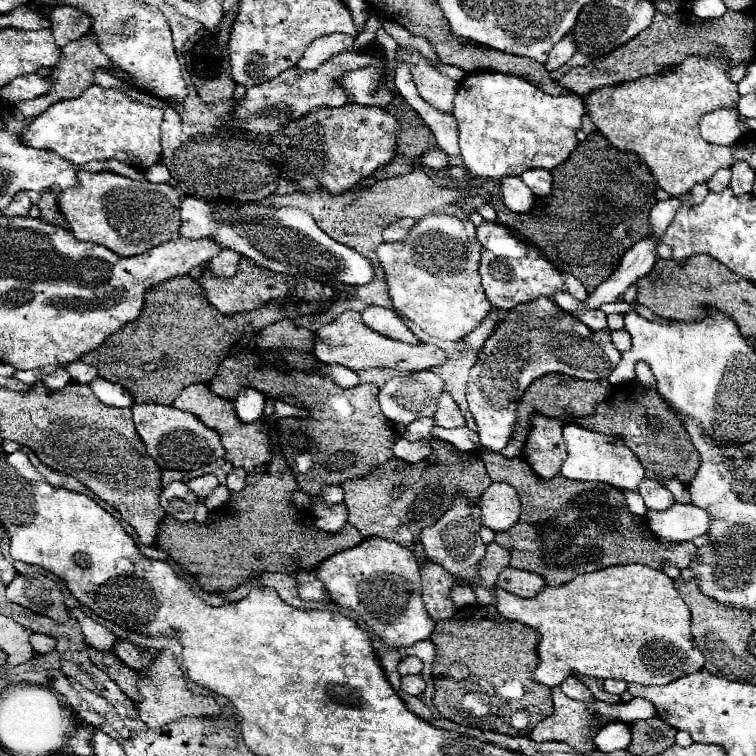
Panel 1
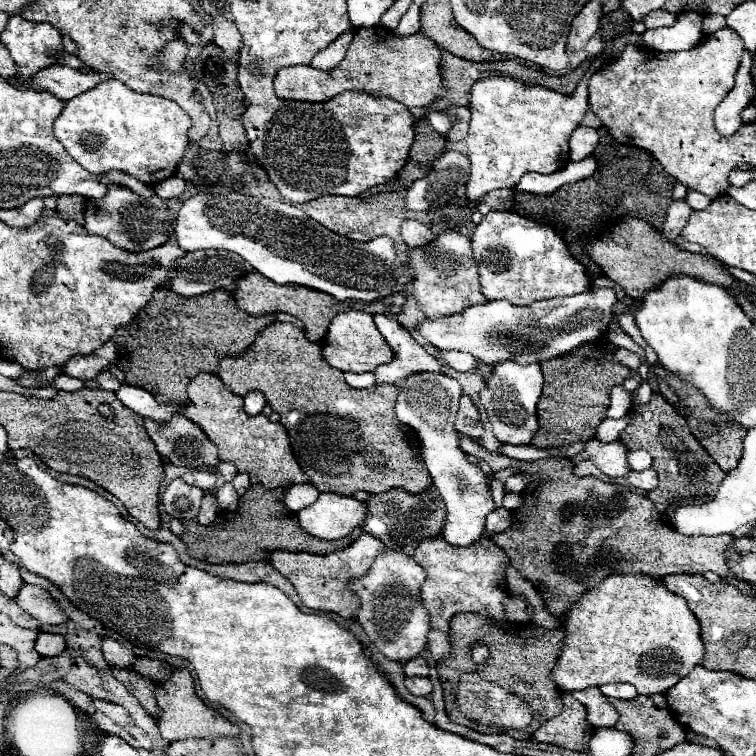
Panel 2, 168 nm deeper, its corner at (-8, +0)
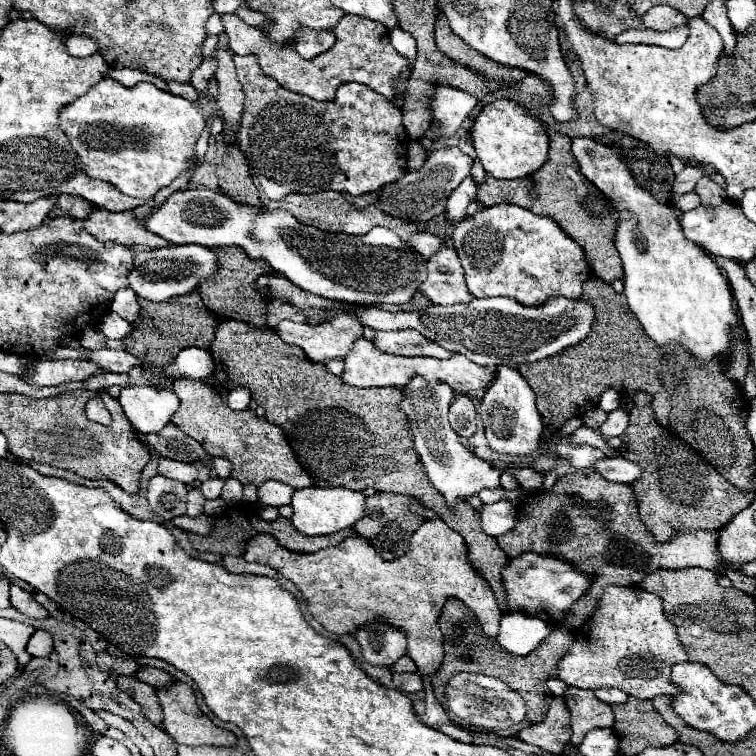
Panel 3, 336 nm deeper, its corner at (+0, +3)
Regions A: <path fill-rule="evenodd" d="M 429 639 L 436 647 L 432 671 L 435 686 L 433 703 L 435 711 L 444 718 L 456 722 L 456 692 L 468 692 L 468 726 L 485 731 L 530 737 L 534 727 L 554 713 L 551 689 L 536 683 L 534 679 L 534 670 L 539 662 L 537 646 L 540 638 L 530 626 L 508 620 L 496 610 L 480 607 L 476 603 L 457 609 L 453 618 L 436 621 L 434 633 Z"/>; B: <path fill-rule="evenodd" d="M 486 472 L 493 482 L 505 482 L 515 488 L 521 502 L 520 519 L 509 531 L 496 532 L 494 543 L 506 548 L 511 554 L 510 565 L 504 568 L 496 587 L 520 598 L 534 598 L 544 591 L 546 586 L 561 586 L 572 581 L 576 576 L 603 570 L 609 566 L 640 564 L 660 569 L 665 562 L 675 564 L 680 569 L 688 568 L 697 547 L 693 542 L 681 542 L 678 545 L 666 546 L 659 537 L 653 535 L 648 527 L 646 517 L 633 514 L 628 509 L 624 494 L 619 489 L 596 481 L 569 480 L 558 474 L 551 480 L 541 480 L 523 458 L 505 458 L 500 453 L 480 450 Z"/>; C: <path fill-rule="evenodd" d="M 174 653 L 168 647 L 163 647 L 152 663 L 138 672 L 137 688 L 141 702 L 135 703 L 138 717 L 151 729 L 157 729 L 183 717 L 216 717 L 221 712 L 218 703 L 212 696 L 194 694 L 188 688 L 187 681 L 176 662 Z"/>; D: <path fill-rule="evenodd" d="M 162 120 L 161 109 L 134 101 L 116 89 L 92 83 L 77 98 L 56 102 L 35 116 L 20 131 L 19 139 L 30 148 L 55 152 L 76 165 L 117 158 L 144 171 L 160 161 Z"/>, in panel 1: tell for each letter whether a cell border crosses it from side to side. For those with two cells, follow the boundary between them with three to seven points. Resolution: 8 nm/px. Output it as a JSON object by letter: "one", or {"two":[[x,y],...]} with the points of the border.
{"A":"one","B":{"two":[[509,566],[538,573],[547,584]]},"C":"one","D":"one"}

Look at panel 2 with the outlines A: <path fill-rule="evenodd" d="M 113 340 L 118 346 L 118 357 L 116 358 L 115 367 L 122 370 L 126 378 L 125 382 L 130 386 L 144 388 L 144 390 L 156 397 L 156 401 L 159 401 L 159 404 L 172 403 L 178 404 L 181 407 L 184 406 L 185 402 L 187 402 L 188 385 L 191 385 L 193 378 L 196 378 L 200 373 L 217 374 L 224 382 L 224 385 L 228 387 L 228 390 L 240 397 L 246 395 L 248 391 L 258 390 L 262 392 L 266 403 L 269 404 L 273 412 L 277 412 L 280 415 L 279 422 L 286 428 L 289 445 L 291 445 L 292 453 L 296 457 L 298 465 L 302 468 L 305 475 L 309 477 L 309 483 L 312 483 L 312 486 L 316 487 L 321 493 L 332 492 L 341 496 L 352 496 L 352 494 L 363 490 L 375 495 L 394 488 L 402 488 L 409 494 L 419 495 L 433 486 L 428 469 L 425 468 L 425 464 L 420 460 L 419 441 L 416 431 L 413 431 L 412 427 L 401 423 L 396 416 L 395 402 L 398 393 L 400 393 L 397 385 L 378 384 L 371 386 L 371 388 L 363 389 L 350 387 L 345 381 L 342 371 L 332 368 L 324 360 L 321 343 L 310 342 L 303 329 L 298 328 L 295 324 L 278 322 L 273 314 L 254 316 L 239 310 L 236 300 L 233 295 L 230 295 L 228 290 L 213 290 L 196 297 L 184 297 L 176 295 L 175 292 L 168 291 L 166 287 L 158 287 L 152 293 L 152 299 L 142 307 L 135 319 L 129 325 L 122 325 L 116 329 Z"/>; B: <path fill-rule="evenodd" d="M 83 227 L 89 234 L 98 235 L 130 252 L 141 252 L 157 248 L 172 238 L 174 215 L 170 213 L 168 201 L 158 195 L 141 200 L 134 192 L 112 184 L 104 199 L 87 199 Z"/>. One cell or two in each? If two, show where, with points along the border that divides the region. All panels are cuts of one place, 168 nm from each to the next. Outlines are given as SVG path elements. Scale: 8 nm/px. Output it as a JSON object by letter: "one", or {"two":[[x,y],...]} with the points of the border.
{"A":{"two":[[277,321],[262,327],[243,351],[236,355],[226,355],[218,363],[217,373]]},"B":"one"}

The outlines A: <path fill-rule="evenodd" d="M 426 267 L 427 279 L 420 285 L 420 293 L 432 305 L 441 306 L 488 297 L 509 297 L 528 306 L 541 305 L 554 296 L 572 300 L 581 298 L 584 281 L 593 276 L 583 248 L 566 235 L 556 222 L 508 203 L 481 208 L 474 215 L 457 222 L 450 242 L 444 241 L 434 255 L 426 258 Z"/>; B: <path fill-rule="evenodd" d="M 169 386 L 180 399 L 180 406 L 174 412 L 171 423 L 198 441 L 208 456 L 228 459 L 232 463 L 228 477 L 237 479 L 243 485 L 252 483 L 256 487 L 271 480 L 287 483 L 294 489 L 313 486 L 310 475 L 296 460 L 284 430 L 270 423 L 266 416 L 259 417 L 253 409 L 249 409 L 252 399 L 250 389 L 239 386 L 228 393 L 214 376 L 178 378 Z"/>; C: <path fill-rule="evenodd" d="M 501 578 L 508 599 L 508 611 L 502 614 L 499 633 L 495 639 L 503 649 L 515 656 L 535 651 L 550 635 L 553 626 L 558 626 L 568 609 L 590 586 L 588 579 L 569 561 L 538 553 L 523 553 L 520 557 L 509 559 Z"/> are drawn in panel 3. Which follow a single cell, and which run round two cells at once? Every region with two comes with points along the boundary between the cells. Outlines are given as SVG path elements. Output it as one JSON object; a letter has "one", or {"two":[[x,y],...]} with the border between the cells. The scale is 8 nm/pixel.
{"A":{"two":[[451,242],[460,261],[467,289],[473,297]]},"B":{"two":[[228,393],[226,395],[226,402],[229,408],[234,410],[248,408]]},"C":{"two":[[508,611],[518,611],[525,615],[539,617],[552,626]]}}

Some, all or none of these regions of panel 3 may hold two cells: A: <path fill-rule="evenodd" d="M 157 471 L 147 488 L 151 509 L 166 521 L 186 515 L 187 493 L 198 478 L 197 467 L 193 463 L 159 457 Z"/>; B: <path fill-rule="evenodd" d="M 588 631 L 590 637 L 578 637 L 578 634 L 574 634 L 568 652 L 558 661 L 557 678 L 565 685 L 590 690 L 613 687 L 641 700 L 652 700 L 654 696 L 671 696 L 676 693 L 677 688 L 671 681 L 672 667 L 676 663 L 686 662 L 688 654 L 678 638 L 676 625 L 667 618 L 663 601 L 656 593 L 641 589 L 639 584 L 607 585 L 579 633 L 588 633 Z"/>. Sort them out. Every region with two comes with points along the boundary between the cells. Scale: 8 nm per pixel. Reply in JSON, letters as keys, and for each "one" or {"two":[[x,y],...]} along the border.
{"A":{"two":[[158,474],[180,480],[188,486]]},"B":"one"}

